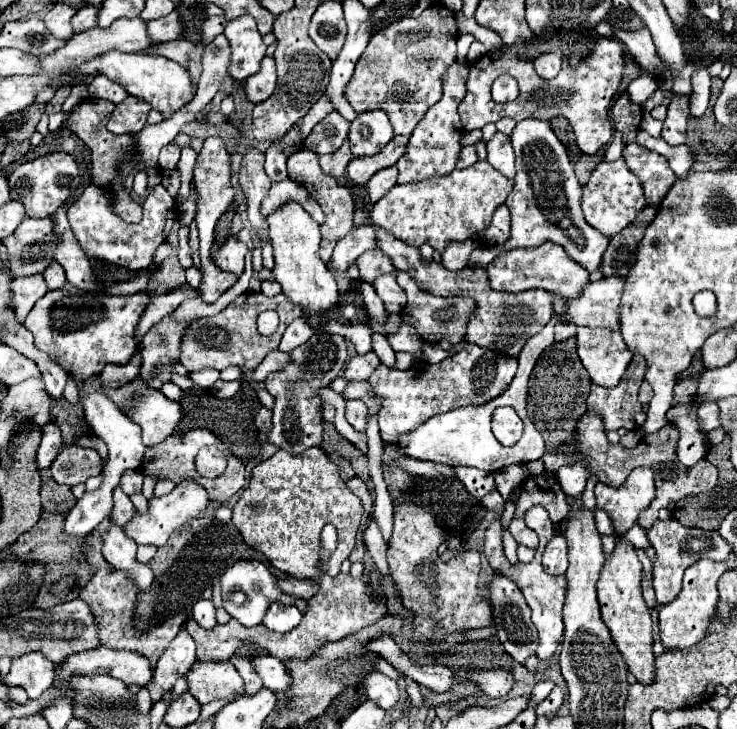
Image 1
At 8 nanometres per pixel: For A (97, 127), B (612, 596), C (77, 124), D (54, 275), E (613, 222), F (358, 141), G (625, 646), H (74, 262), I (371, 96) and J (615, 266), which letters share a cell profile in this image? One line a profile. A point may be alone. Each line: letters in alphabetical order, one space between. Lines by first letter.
A C
B G
D
E
F
H
I
J

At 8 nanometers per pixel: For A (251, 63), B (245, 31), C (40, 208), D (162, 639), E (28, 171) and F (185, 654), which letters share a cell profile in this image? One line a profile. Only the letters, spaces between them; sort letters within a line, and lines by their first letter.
A B
C E
D
F

